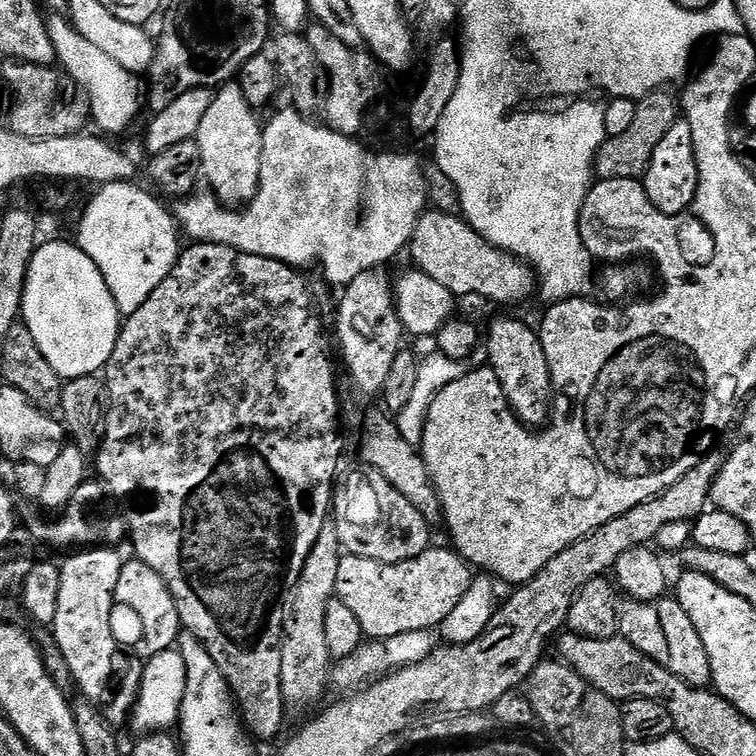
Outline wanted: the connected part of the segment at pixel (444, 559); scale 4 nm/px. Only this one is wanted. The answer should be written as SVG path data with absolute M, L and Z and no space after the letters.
M430 546L422 554L397 564L344 554L338 562L335 599L342 601L354 618L358 618L358 626L362 626L369 641L383 642L414 630L439 629L446 614L462 602L473 579L468 561L448 546Z

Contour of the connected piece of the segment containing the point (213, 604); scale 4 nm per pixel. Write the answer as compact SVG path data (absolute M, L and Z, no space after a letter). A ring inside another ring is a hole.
M196 242L188 247L181 251L180 257L176 260L176 265L170 270L170 274L162 282L162 286L158 286L158 290L154 290L154 294L150 294L150 298L146 298L146 302L142 302L142 306L138 306L138 310L134 310L134 314L127 316L121 323L118 342L114 346L114 354L110 354L108 365L102 370L103 379L108 386L108 417L106 418L104 440L100 444L100 451L95 453L94 456L94 472L101 476L99 479L102 481L107 495L109 492L114 499L120 500L121 506L124 507L125 513L123 512L123 515L126 517L126 532L130 540L132 536L132 548L136 551L133 552L135 559L146 562L146 566L150 566L150 570L154 570L162 578L162 582L166 582L166 586L174 598L174 606L178 606L178 618L183 631L194 634L194 638L198 638L198 642L202 642L202 646L206 646L206 654L210 654L210 658L214 658L214 666L218 666L218 670L222 670L222 674L232 691L245 729L257 741L272 740L283 730L284 712L286 713L284 695L282 694L282 650L280 649L280 639L284 637L284 593L292 581L296 579L296 576L302 574L302 566L306 566L306 558L310 556L310 550L314 546L314 542L318 542L318 534L322 534L324 525L329 523L332 493L338 479L338 473L341 471L340 455L344 452L344 444L340 441L339 434L336 433L336 419L340 416L340 400L336 397L336 376L332 373L332 360L328 357L328 340L320 333L320 320L316 317L315 310L312 309L312 296L308 293L308 284L300 277L303 275L297 269L274 258L262 258L258 254L246 254L242 250L222 246L221 244Z

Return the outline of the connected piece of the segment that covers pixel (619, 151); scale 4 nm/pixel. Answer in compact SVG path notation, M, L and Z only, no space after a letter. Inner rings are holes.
M657 90L641 96L636 109L634 110L634 122L630 130L624 131L617 136L609 136L605 139L603 146L598 150L594 172L599 179L609 180L610 178L630 178L640 180L644 171L650 166L650 158L654 158L654 149L666 130L674 126L678 118L678 100L671 96L671 91Z

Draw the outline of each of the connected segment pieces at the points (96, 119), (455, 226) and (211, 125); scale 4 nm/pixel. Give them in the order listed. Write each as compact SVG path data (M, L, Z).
M49 15L47 22L59 67L72 77L88 98L91 123L97 124L101 128L97 129L104 134L126 131L135 122L140 108L142 112L142 84L136 81L139 80L137 73L126 70L126 66L118 66L118 62L114 62L114 58L109 58L103 50L98 50L94 42L82 38L67 15Z
M425 211L420 217L410 245L412 260L419 271L425 272L434 282L446 286L457 298L481 296L496 304L516 304L538 288L538 276L523 260L509 256L495 248L486 238L479 236L467 220L448 212Z
M229 82L213 95L210 110L202 118L194 139L202 150L203 175L217 200L225 206L244 206L256 197L262 170L262 146L264 129L262 120L246 102L239 83Z

